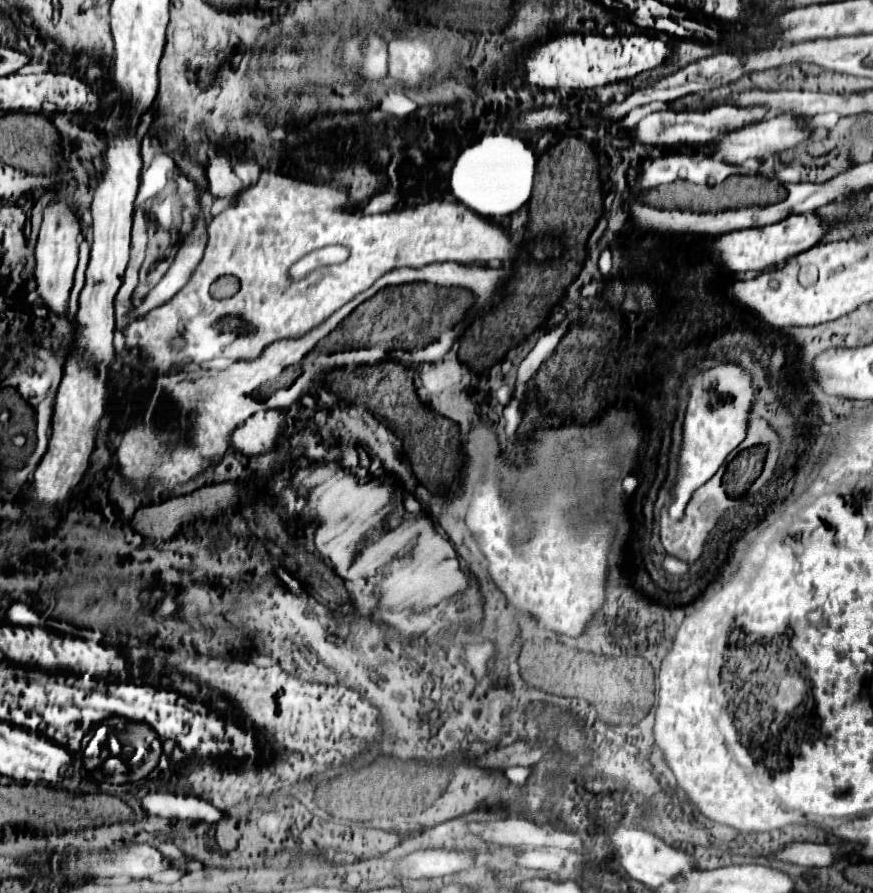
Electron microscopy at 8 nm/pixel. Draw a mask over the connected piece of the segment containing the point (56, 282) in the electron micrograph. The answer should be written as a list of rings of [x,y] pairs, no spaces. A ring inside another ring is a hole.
[[[69,200],[49,204],[43,212],[43,224],[35,248],[35,258],[37,258],[35,278],[37,278],[37,290],[41,298],[57,314],[67,312],[67,298],[73,286],[73,274],[77,268],[77,254],[79,254],[77,236],[81,236],[81,226],[77,222],[77,212],[69,204]]]

